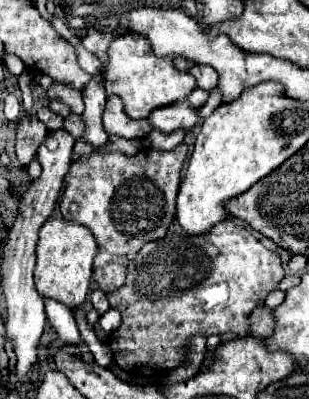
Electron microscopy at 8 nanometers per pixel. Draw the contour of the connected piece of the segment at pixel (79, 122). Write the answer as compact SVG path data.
M71 113L66 119L64 119L63 128L77 140L81 138L84 133L85 123L80 116Z

